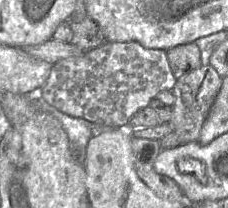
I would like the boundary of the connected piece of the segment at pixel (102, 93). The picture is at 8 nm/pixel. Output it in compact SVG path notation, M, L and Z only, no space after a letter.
M105 42L77 57L59 60L52 65L50 75L39 90L39 97L59 111L86 119L103 127L128 128L131 117L149 106L152 99L164 90L171 91L176 83L165 50L148 49L136 42Z

